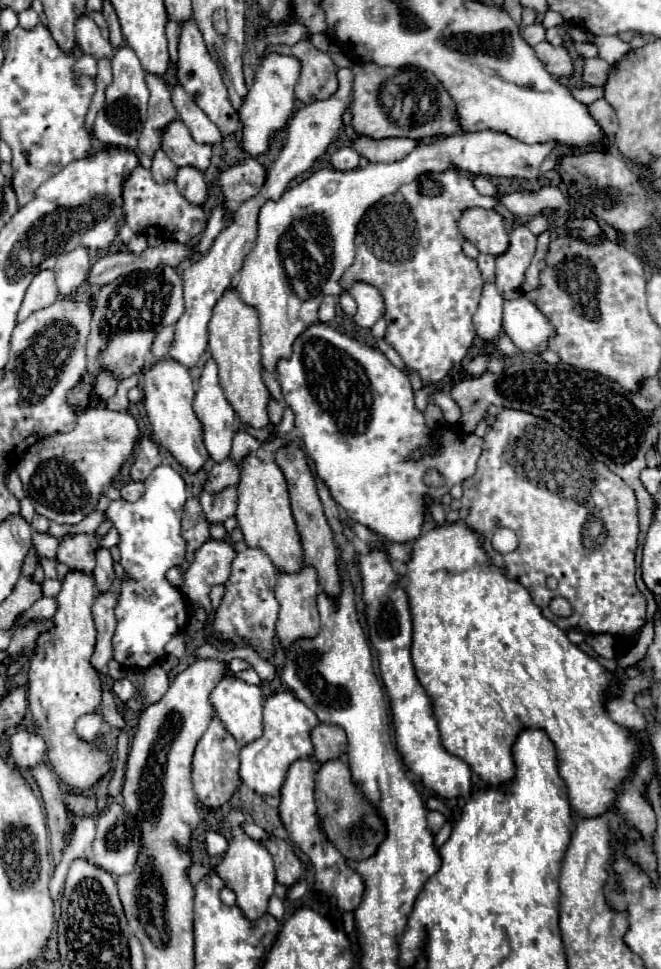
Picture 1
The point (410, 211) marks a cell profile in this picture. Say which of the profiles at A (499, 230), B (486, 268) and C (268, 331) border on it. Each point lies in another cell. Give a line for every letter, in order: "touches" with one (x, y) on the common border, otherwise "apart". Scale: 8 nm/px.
A: touches (468, 209)
B: touches (479, 271)
C: touches (378, 201)

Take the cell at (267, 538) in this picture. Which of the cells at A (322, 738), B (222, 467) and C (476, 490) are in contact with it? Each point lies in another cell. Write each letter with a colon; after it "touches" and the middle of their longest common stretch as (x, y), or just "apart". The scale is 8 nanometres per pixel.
A: apart
B: touches (240, 471)
C: apart

